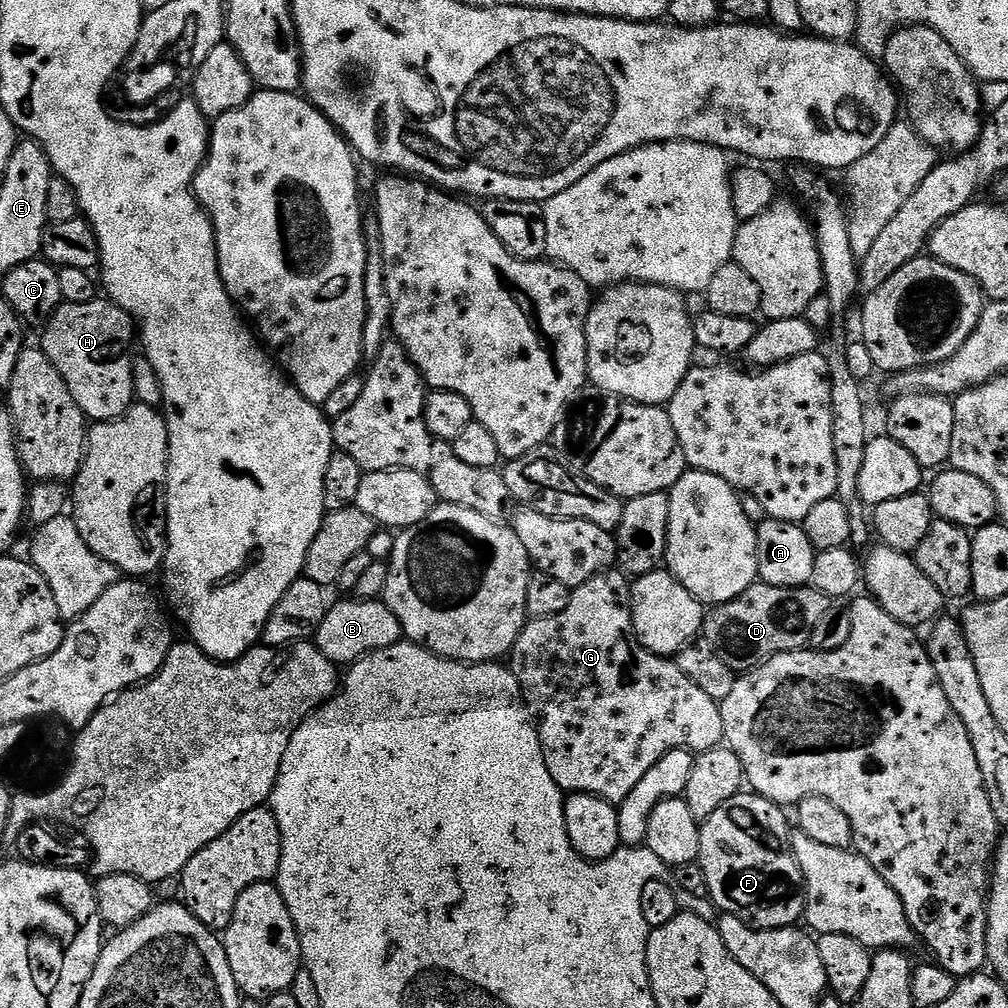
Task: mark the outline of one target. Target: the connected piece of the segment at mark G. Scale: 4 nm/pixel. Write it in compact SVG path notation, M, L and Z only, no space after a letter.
M623 571L599 572L594 578L582 582L582 586L573 588L570 606L566 606L566 610L562 610L562 614L554 614L550 618L541 620L529 619L512 647L510 667L514 678L518 678L520 689L524 691L524 700L532 711L536 729L540 731L540 741L544 747L544 757L546 766L550 770L550 778L554 778L554 782L565 794L569 792L594 794L619 806L626 798L626 794L630 794L630 790L634 790L634 786L638 786L638 781L650 771L650 766L654 766L654 762L658 762L666 754L670 754L670 750L687 748L689 752L699 754L709 752L711 748L718 748L724 744L719 703L714 698L709 698L699 686L694 686L694 682L690 682L690 678L686 678L686 674L682 674L682 670L678 670L675 659L654 654L638 642L632 625L632 585L629 577Z

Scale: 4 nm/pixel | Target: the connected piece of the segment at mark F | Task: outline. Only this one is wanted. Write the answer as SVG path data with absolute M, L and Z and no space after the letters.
M742 790L734 798L730 798L730 802L722 802L722 806L718 806L718 810L714 810L714 814L710 814L710 818L703 820L700 825L700 858L698 862L706 874L708 895L721 913L737 916L738 919L746 922L751 928L790 928L799 925L804 914L804 875L795 856L790 851L790 831L788 832L790 816L789 813L787 816L784 812L787 811L781 805L770 802L765 796L758 796L751 790Z

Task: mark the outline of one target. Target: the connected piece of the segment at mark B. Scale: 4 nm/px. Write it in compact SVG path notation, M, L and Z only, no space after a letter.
M340 598L337 604L329 607L322 618L322 626L318 626L314 643L330 662L337 666L351 666L369 652L386 650L390 646L401 643L405 639L398 618L394 618L394 610L390 610L383 599L361 600L359 598Z

